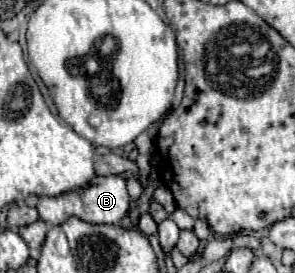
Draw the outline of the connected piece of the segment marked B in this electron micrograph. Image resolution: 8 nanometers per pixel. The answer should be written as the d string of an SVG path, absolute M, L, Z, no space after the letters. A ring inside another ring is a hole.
M97 175L87 185L87 191L85 191L85 187L81 187L81 189L67 191L67 193L57 195L57 197L39 197L37 211L39 211L41 221L45 221L49 225L59 225L65 219L69 219L71 215L75 215L87 223L99 225L99 223L119 223L127 215L129 203L131 203L131 197L127 191L127 179L125 177L121 177L121 175Z

